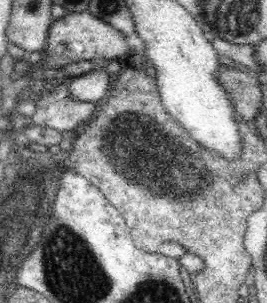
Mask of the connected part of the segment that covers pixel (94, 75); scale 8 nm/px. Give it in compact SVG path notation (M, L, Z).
M101 69L92 70L89 74L67 79L67 91L75 101L98 101L107 94L111 79Z

